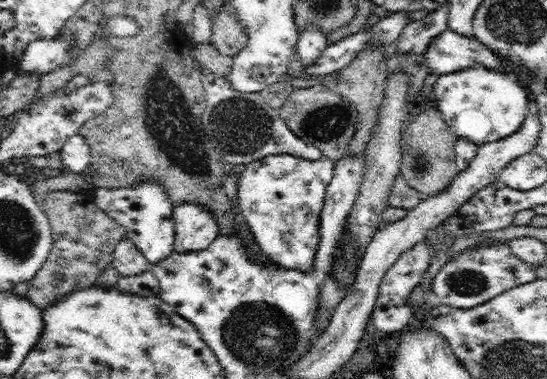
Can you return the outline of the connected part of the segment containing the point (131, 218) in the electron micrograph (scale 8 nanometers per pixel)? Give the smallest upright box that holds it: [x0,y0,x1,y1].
[94,178,175,263]

